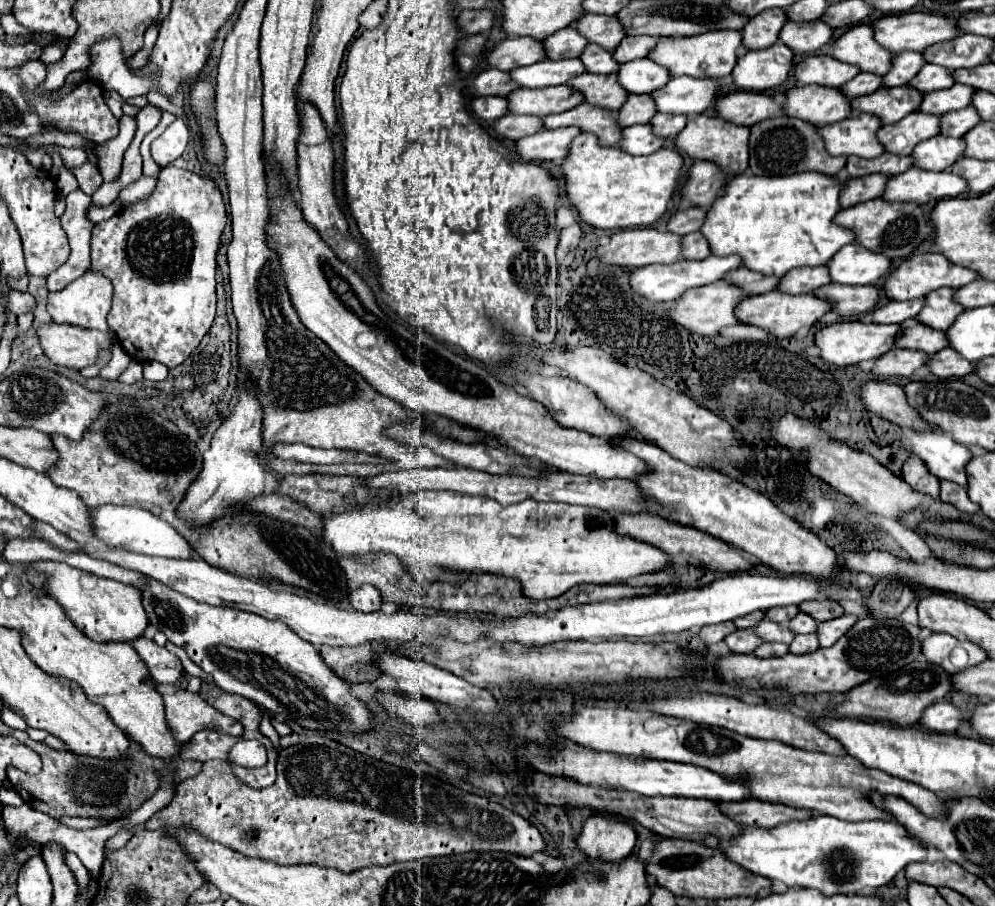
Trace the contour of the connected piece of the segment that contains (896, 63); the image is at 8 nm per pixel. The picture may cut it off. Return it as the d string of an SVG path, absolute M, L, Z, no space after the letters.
M897 54L891 58L891 70L883 76L883 86L905 86L923 66L921 54Z

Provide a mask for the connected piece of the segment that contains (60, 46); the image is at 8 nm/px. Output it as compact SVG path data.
M63 38L57 44L51 44L43 49L40 60L45 64L59 61L64 56L71 38Z

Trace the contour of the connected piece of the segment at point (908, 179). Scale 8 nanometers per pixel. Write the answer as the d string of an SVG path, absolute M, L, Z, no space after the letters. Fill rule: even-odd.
M911 168L899 176L891 176L883 190L883 200L887 202L917 202L927 204L929 200L953 198L967 192L967 182L951 174L943 172L927 172L919 168Z

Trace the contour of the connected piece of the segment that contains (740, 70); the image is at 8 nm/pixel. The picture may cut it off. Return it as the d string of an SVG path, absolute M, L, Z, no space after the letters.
M781 42L771 48L745 52L731 72L733 84L749 92L765 92L783 84L793 68L793 52Z

